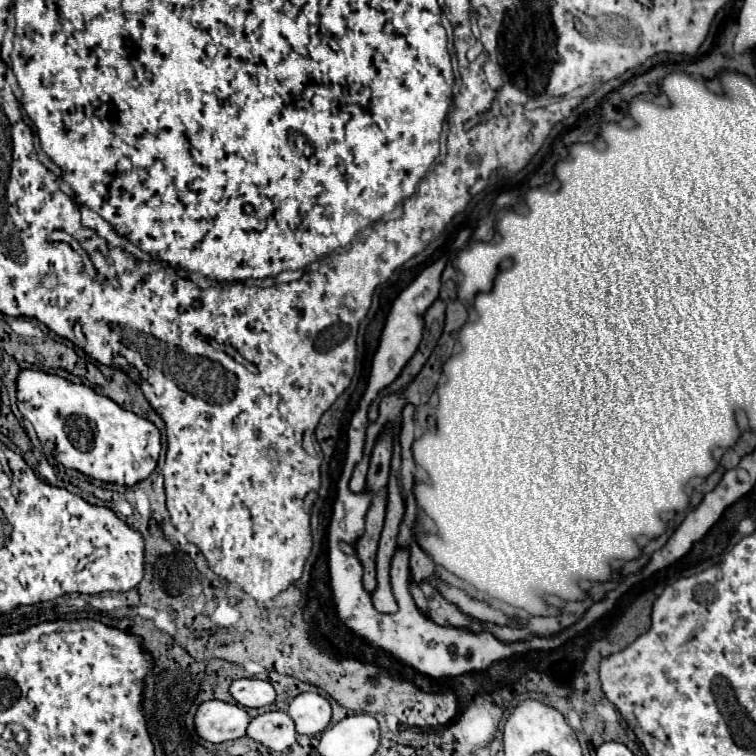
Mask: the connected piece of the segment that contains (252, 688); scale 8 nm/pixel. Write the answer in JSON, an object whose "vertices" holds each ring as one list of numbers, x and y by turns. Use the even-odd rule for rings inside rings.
{"vertices":[[237,679,229,691,243,707,267,707,275,703,275,689,263,679]]}

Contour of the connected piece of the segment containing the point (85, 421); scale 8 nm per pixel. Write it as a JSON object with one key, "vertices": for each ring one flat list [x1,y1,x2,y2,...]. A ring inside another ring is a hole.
{"vertices":[[23,369,17,377,17,409,33,423,39,441,53,447,55,459,61,465,77,469,91,479,135,485,147,479,157,467,161,453,159,429,149,419,119,407,89,385,71,383,65,377,35,369]]}

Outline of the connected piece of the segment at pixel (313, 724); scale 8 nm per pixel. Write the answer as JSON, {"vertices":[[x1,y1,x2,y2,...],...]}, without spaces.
{"vertices":[[315,691,297,695,289,705,289,715,293,717,297,733,301,735,323,733,331,721,331,713,329,699]]}

